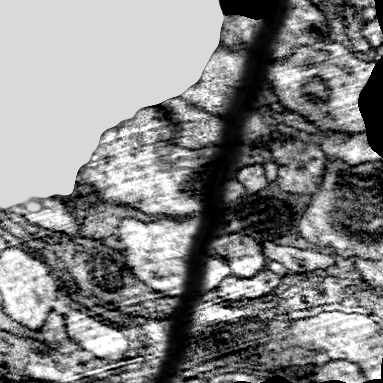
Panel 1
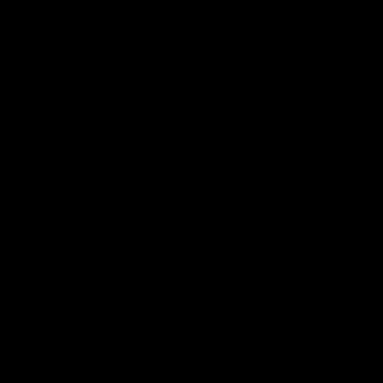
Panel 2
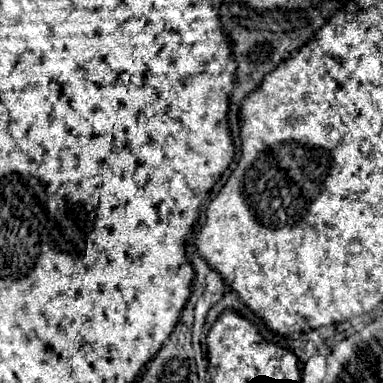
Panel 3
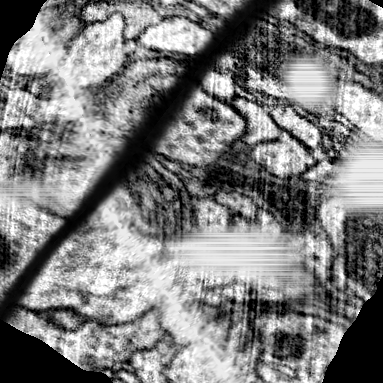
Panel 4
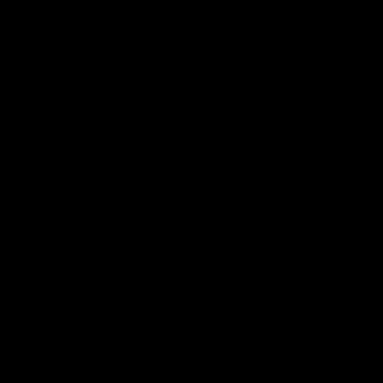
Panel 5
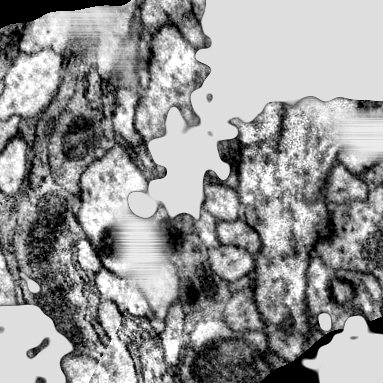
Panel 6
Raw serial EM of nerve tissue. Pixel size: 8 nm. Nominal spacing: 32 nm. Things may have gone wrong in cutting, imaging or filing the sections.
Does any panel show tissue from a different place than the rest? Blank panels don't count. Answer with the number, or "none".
3

